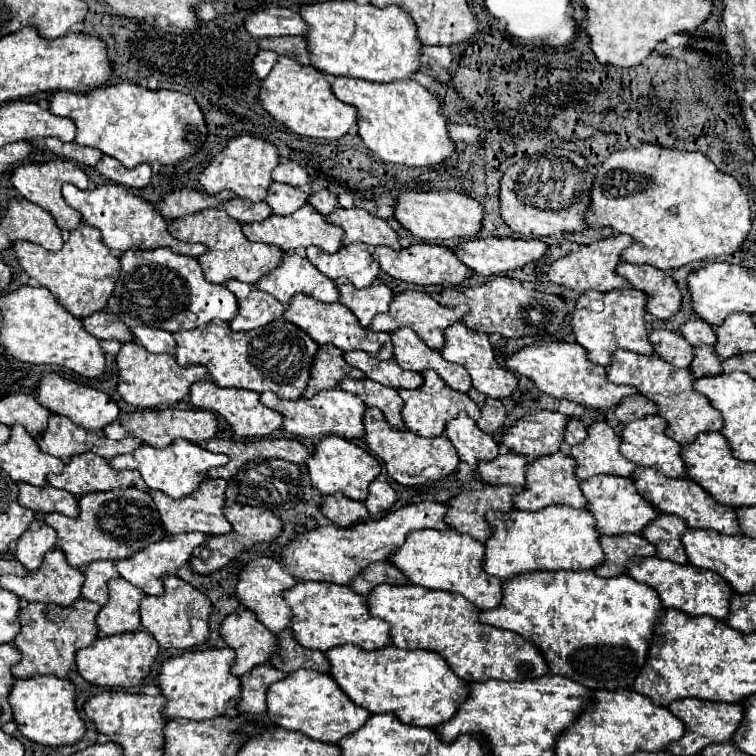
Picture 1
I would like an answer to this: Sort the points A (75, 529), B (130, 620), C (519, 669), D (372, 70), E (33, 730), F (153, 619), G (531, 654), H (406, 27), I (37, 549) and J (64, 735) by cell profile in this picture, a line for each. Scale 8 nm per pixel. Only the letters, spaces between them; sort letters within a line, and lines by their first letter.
A
B
C G
D H
E J
F
I

